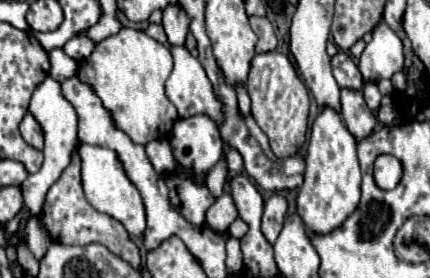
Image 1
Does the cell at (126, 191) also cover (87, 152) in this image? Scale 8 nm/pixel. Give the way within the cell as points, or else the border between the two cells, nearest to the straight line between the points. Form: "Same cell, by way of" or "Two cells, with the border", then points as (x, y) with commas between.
Same cell, by way of (107, 173)

